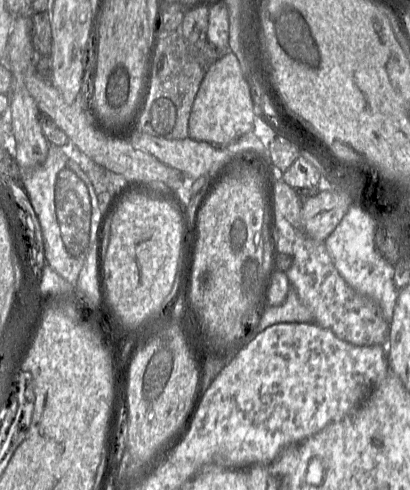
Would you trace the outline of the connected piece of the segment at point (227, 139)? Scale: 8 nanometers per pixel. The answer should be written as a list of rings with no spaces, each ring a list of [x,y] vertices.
[[[227,53],[210,66],[200,84],[189,117],[189,137],[213,145],[228,145],[253,131],[254,118],[249,84],[236,55]]]

